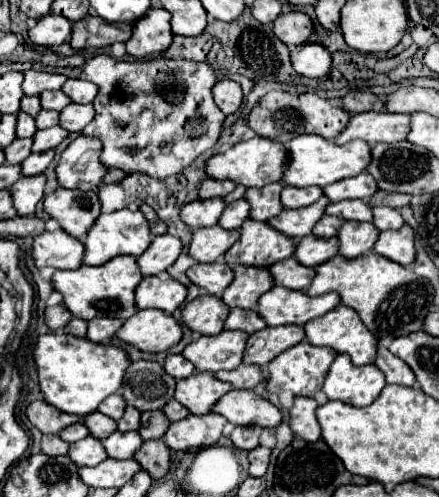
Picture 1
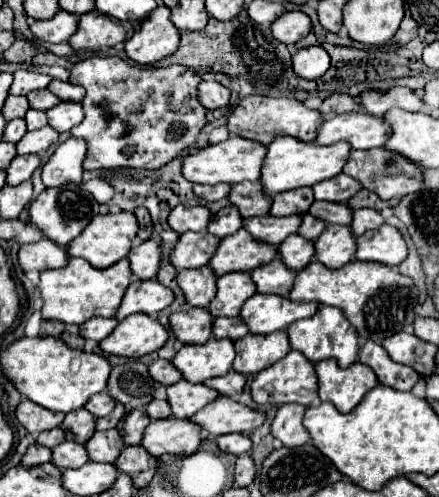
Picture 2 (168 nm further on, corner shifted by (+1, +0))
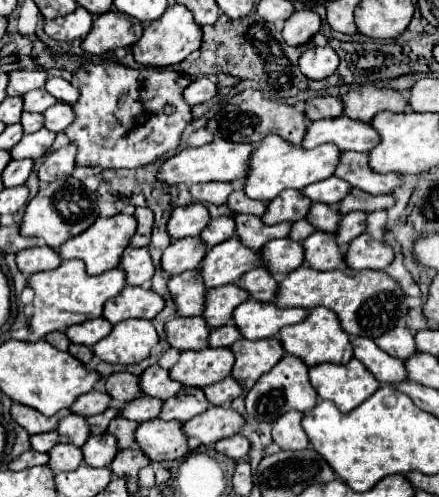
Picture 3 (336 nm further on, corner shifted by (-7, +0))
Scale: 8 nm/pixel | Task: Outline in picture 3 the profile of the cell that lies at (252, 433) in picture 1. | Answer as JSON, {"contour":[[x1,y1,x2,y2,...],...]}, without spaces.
{"contour":[[234,434,234,436,230,436,230,438,224,438,224,440,216,442,214,448,216,448,220,454,224,454,224,456,230,456,230,458,234,458,234,460,242,460,242,458,248,456,252,444,250,444,250,440,248,440,246,436]]}

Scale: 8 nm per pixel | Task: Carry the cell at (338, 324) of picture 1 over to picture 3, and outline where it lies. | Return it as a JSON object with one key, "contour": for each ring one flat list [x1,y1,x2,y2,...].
{"contour":[[314,308,310,310,310,316,294,326,286,326,278,332,278,338,282,338,282,344,286,348,286,354,300,356,308,366,316,366,322,362,336,362,336,364,348,364,354,358,350,334,346,334,340,328,340,320,336,312,330,308]]}

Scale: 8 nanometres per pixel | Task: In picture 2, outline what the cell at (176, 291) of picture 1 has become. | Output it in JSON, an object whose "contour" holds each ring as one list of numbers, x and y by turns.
{"contour":[[132,280,122,304,116,312,118,320,124,320,130,314,158,314,162,308,170,306,174,300,172,290,168,292,168,288,164,288,162,284,158,284,156,280]]}

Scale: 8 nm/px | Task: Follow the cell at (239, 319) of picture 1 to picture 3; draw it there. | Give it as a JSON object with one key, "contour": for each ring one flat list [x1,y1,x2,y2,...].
{"contour":[[226,324,226,326,214,328,214,330,210,332,208,344,210,344,212,348,218,348,218,346,230,346,230,344,234,344,234,342,240,340,240,338,242,338,240,330,238,330,234,324]]}

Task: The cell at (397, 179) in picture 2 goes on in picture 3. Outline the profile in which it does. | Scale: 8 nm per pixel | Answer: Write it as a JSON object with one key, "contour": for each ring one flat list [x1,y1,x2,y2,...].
{"contour":[[342,152,340,168,336,168,334,174,342,180,348,180,354,188,360,188,374,196,392,194,402,184,402,176,396,172,374,172,368,164,366,152]]}

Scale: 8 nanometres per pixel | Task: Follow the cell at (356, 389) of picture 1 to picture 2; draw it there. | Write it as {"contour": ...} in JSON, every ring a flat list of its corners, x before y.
{"contour":[[320,360,314,364,320,388,320,400,332,402,340,412,350,412,360,404,366,392,378,386,376,374,366,364,354,362,346,370,336,360]]}

